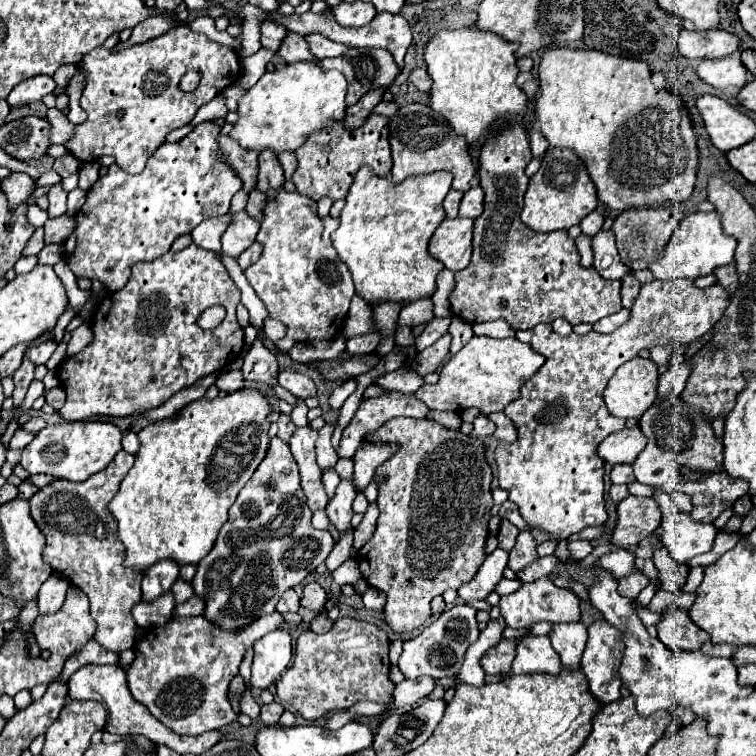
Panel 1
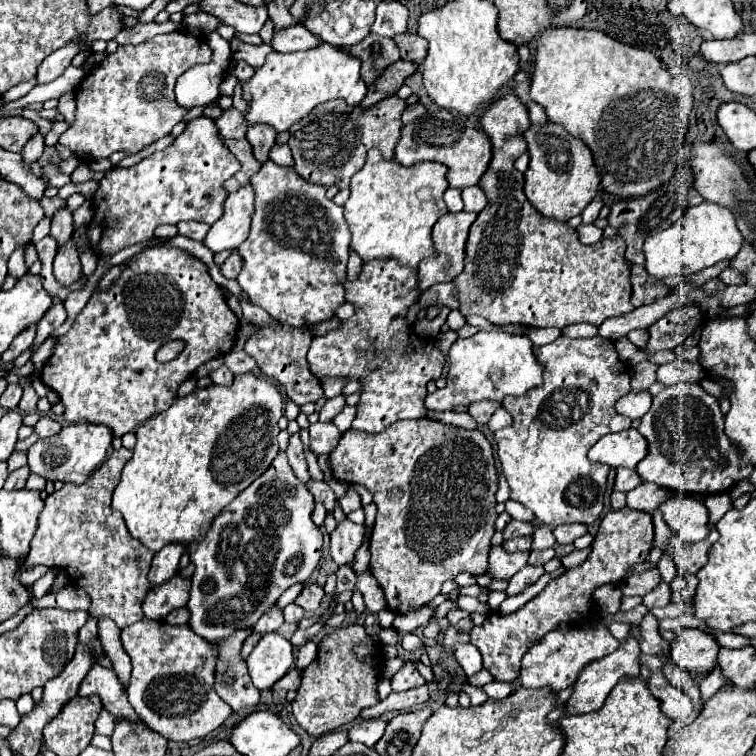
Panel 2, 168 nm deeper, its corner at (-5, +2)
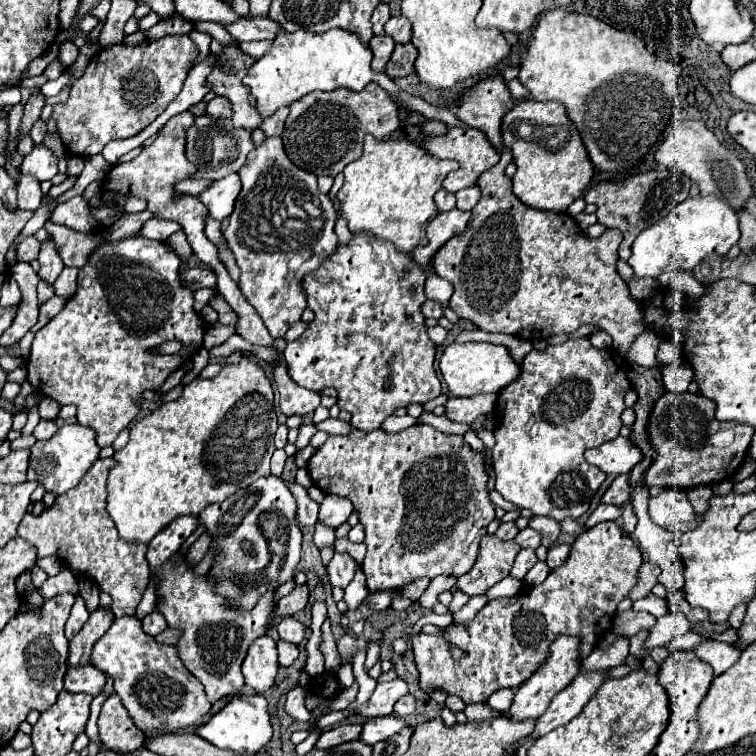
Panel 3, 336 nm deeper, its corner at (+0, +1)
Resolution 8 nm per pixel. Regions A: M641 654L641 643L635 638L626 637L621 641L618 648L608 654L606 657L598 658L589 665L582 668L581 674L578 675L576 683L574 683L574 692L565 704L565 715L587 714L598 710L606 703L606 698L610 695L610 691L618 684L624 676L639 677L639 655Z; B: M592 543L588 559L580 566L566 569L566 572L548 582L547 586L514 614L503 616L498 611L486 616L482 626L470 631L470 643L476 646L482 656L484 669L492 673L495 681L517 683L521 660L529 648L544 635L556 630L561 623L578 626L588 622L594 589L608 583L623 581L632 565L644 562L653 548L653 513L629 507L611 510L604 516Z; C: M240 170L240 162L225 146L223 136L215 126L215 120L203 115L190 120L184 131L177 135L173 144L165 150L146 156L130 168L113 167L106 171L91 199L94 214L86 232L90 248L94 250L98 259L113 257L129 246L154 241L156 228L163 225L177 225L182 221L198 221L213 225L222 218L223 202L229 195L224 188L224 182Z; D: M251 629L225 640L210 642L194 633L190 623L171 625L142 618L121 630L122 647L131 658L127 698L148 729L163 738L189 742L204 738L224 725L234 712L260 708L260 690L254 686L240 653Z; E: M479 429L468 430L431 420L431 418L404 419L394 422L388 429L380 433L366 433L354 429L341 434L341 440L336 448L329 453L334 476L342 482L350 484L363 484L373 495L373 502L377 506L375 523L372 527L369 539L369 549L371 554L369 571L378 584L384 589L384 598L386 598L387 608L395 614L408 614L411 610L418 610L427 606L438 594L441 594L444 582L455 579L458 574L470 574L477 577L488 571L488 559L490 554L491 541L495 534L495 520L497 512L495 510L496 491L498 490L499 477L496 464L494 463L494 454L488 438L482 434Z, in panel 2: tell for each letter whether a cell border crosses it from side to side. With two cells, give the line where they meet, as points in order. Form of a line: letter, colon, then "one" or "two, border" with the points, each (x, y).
A: one
B: one
C: one
D: two, border (218, 642), (218, 657), (215, 664), (213, 688), (235, 711)
E: one

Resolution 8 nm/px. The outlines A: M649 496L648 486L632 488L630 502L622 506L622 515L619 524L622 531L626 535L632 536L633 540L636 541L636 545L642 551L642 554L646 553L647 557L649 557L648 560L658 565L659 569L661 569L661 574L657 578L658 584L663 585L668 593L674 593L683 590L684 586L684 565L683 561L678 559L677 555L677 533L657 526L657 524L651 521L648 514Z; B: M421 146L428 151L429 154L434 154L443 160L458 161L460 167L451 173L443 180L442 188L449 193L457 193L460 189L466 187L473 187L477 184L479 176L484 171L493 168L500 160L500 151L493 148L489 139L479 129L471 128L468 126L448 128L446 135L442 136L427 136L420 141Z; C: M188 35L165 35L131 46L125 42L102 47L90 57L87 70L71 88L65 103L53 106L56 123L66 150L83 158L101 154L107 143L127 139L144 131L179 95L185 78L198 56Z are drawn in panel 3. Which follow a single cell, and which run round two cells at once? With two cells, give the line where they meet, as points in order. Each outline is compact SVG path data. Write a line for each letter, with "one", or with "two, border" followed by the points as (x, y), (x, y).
A: two, border (630, 502), (629, 504), (636, 517), (632, 535)
B: one
C: one

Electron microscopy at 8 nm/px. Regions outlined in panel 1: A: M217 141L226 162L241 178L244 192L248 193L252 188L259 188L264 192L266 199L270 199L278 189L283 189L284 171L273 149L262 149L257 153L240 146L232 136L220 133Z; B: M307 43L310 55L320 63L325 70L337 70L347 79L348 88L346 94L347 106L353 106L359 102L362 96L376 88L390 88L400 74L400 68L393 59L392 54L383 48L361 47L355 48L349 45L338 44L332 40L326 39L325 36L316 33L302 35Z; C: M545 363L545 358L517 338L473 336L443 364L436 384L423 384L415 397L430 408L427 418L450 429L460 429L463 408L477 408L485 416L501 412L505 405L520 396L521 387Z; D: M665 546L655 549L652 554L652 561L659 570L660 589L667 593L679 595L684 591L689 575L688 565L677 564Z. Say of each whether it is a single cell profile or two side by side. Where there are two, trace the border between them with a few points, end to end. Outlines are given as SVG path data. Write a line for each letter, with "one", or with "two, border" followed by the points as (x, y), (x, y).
A: two, border (258, 153), (257, 170), (256, 187)
B: two, border (350, 48), (340, 55), (324, 57), (318, 61)
C: two, border (430, 410), (455, 411), (459, 413)
D: one

